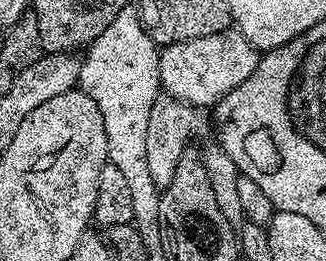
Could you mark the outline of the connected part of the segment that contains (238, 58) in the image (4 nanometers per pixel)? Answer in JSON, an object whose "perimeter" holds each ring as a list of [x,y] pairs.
{"perimeter":[[[235,28],[186,42],[167,44],[159,56],[161,89],[167,95],[195,108],[210,108],[254,72],[259,57],[258,50],[246,42],[245,36]]]}

